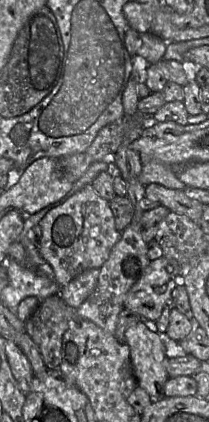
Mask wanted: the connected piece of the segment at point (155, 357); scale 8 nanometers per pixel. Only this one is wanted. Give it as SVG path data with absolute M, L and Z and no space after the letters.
M139 321L125 331L125 342L130 348L130 358L138 385L153 398L164 397L164 385L170 378L166 370L166 345L154 329L154 322Z

